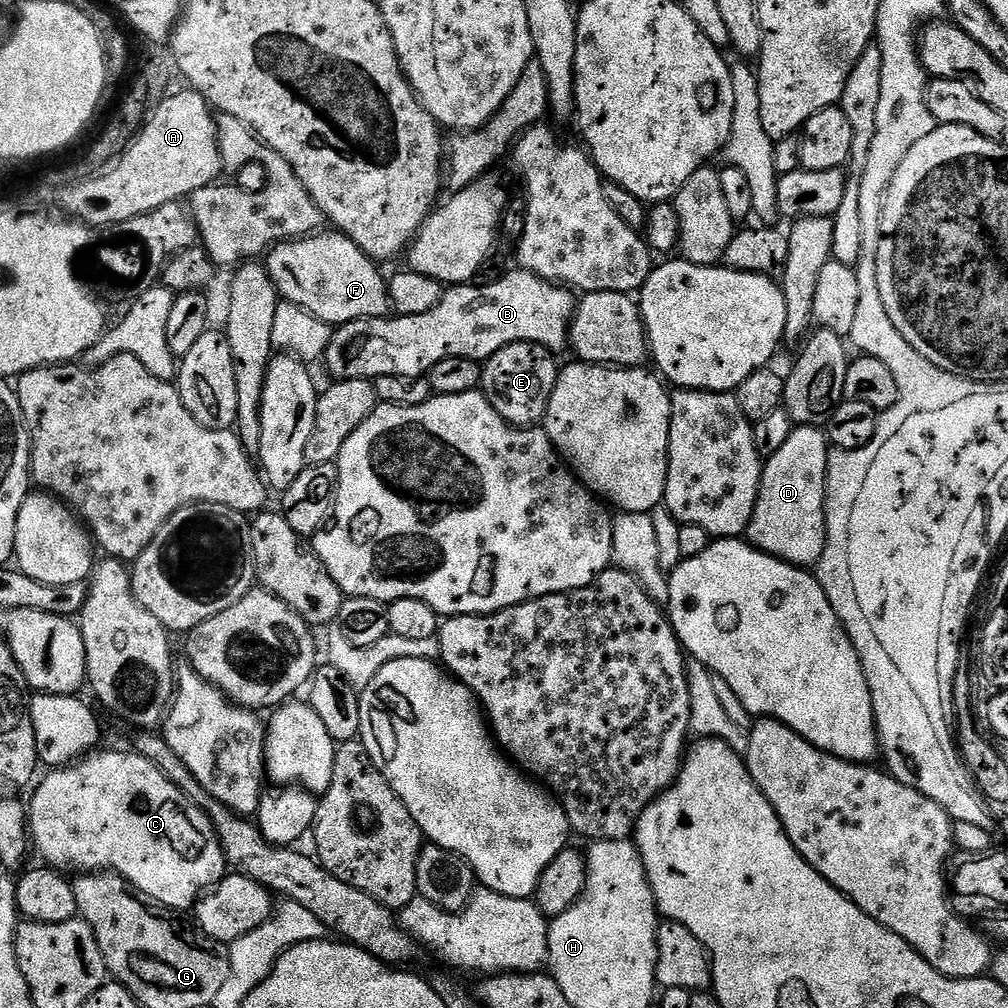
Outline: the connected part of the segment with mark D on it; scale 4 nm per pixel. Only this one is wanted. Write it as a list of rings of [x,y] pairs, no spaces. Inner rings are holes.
[[[797,425],[778,453],[767,457],[758,502],[746,536],[753,547],[796,567],[812,568],[825,552],[828,462],[827,433],[817,425]]]

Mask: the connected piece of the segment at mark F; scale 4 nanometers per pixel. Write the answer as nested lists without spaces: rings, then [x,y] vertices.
[[[321,230],[310,236],[289,238],[277,243],[267,253],[266,267],[281,300],[302,306],[302,310],[314,314],[314,318],[322,318],[322,322],[327,324],[339,326],[355,320],[378,320],[389,315],[386,276],[376,269],[379,268],[377,261],[371,260],[350,237],[342,232]]]

